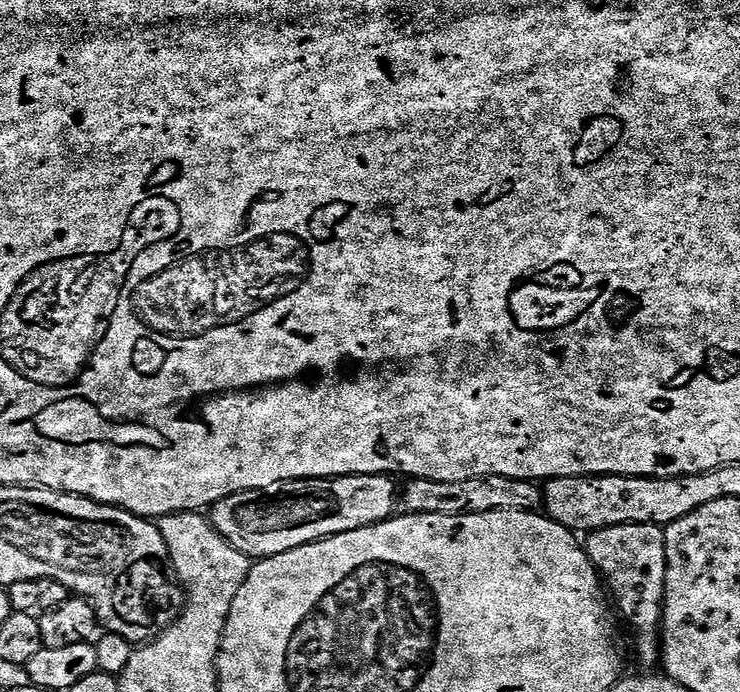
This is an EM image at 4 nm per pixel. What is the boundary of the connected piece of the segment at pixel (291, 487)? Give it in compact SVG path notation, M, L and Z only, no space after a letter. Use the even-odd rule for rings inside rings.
M387 475L382 476L334 476L327 480L289 480L271 490L259 488L230 494L222 498L210 509L212 525L216 532L236 550L253 561L263 560L265 556L286 554L298 546L313 544L327 536L337 536L350 530L365 528L371 524L381 524L389 519L398 508L398 488L391 484Z

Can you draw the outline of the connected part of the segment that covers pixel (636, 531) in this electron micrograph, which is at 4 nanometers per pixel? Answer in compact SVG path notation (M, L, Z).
M658 524L610 526L591 533L587 537L586 547L588 556L594 562L603 583L610 589L615 611L617 613L620 611L625 622L636 631L637 658L648 667L645 669L655 669L652 667L660 664L658 629L664 618L666 586L664 528Z

